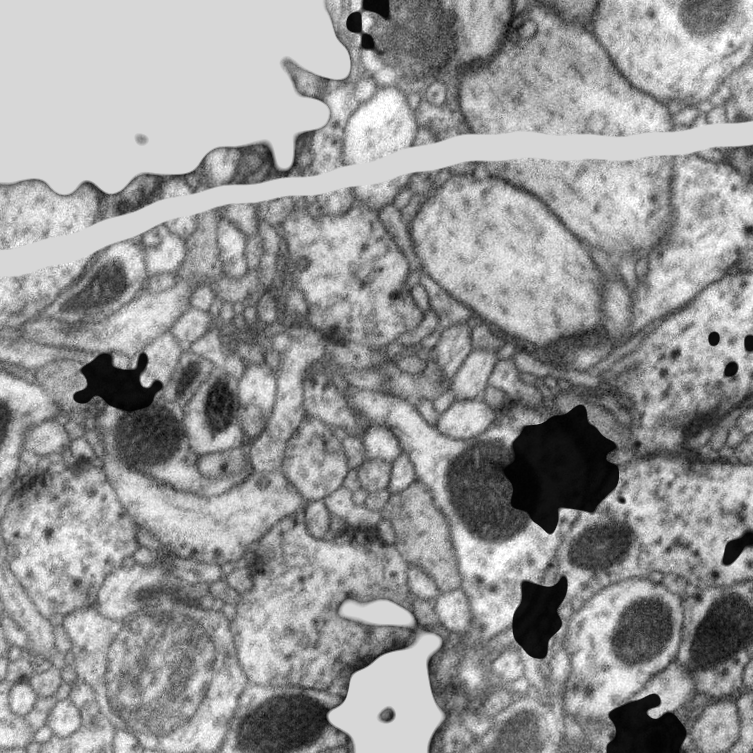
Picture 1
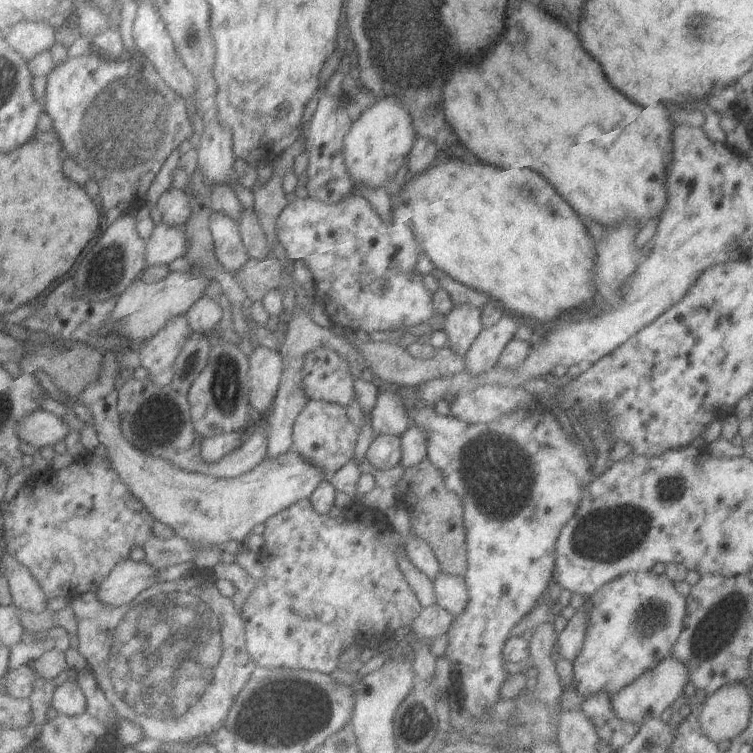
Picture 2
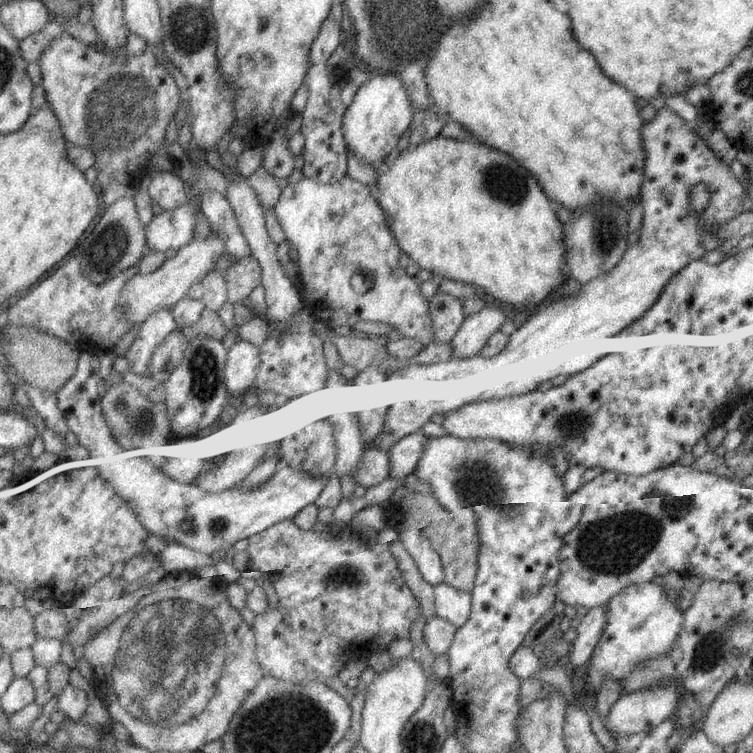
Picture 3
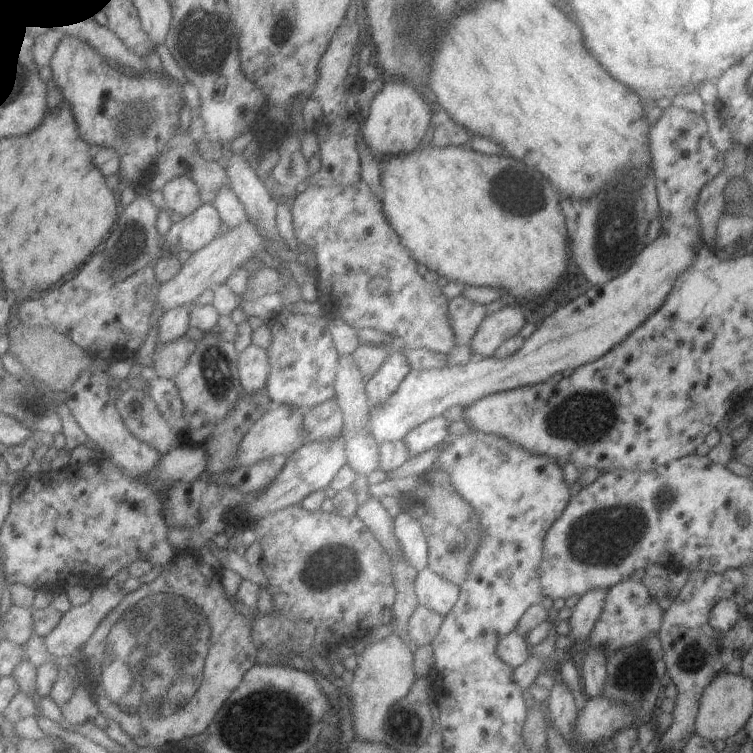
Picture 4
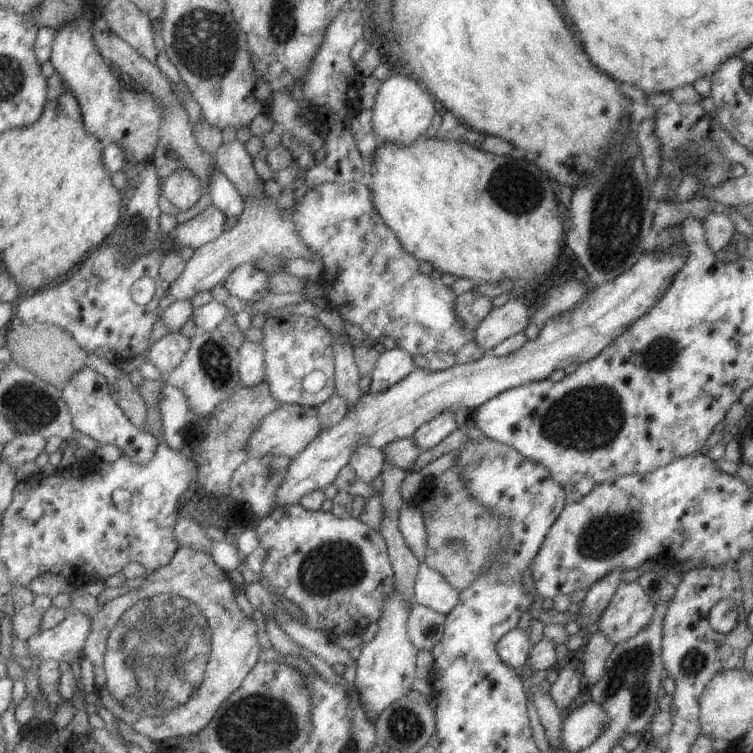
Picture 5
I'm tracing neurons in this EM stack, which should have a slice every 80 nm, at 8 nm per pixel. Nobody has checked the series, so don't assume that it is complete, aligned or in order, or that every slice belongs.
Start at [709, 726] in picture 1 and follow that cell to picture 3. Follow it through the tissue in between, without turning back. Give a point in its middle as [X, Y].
[730, 719]

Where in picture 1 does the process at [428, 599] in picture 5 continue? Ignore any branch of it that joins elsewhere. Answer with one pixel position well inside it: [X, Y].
[453, 610]

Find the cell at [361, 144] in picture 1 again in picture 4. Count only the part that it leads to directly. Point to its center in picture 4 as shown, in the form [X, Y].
[398, 121]

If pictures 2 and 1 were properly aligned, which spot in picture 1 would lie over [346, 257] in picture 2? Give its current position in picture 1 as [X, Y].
[339, 267]

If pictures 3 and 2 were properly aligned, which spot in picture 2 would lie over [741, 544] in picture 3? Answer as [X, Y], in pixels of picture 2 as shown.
[736, 534]

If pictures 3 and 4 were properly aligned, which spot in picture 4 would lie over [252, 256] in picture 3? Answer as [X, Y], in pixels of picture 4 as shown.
[265, 261]

